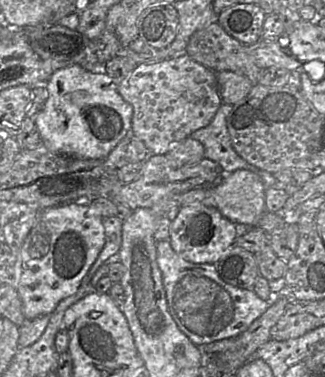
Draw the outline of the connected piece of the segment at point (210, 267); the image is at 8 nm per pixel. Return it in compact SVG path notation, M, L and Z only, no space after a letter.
M168 240L157 242L157 263L162 273L168 310L178 328L196 346L238 336L269 306L269 302L262 300L253 290L241 289L224 282L218 274L215 264L196 264L185 260L173 250Z

